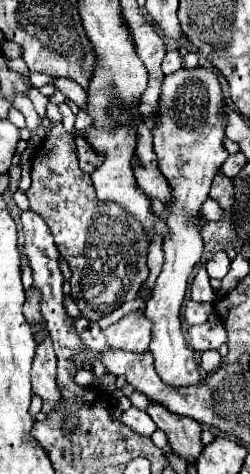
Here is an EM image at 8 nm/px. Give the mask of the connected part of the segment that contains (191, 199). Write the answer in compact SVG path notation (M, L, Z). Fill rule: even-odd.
M179 69L163 79L159 115L155 115L151 125L153 149L159 157L159 169L173 187L173 203L165 219L171 229L171 235L167 235L163 241L165 263L151 291L151 301L147 301L145 317L153 323L149 351L155 357L155 369L163 383L173 387L197 385L201 381L193 351L189 349L181 333L179 311L185 299L187 279L193 271L193 265L199 263L203 253L199 227L193 227L191 219L199 215L201 203L209 197L209 187L215 171L229 157L227 149L223 147L227 127L227 119L223 119L223 107L225 97L221 91L221 83L211 69Z

